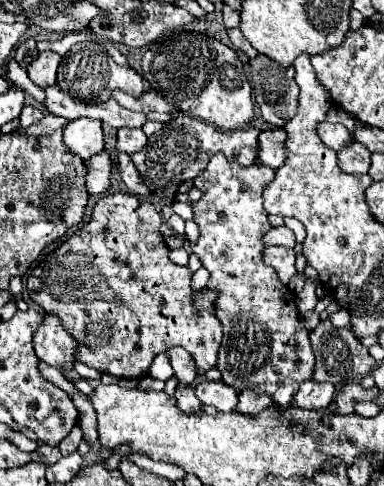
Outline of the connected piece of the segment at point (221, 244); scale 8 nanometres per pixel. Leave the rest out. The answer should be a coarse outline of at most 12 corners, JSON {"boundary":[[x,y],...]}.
{"boundary":[[216,154],[192,252],[218,292],[216,368],[286,410],[312,376],[294,292],[262,262],[274,170]]}

